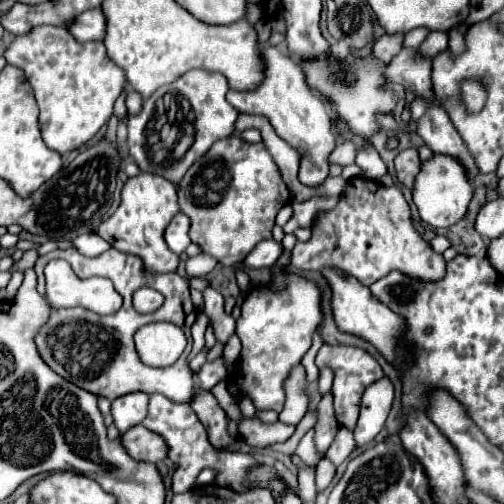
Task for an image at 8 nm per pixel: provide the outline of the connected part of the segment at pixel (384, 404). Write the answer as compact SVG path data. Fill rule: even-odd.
M388 376L380 378L378 382L374 382L364 390L364 396L360 402L358 428L354 428L358 446L366 446L368 442L372 442L376 434L384 428L392 402L394 402L394 386Z

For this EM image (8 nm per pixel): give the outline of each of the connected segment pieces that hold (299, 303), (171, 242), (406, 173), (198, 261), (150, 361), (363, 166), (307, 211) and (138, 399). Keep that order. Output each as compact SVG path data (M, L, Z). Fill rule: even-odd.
M288 276L284 292L272 292L268 286L250 290L242 304L242 316L236 320L236 334L242 342L238 368L242 376L242 390L254 402L256 410L282 412L286 402L284 382L294 366L312 346L312 332L320 326L320 290L314 282L300 276Z
M182 212L176 214L172 218L172 222L170 222L170 226L164 232L166 244L170 246L172 252L182 254L188 248L188 244L192 242L190 236L188 236L188 230L190 230L190 218L186 214L182 214Z
M406 148L402 150L396 160L396 176L398 176L398 182L404 184L406 188L414 188L414 178L418 176L420 168L422 168L422 160L418 156L418 150L416 148Z
M200 254L200 256L194 256L186 262L186 272L190 274L190 278L194 276L206 276L212 268L216 266L216 260L208 254Z
M164 322L144 326L142 330L138 330L134 340L140 358L148 366L164 368L172 366L174 360L178 360L178 356L172 356L172 342L164 342Z
M362 150L356 154L356 164L362 170L362 176L370 178L370 180L380 180L384 174L388 174L388 168L384 164L384 160L378 156L376 150Z
M310 198L306 202L294 202L292 204L292 218L286 222L286 226L282 228L284 234L292 234L296 228L300 226L306 226L310 228L314 218L320 214L320 212L326 212L326 210L332 210L336 206L338 198Z
M134 392L122 398L116 398L112 402L114 424L120 432L126 432L128 428L140 424L146 418L146 414L148 414L148 394Z

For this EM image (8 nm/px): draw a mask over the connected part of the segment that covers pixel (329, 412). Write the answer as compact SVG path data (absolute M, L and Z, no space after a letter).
M328 392L328 394L322 396L322 400L320 400L320 404L318 404L318 422L316 422L316 426L314 426L314 430L316 430L316 438L314 438L314 440L316 440L316 448L318 448L322 454L330 448L330 444L332 444L332 440L334 440L338 428L340 428L340 424L338 424L336 416L334 416L332 394Z

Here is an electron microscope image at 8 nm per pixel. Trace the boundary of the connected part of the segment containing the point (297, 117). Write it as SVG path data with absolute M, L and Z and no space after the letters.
M262 46L260 60L264 64L262 84L246 92L230 90L226 94L226 100L238 112L266 116L274 126L276 134L302 152L302 162L298 172L300 182L306 186L320 186L328 176L328 156L334 150L336 142L334 134L330 132L330 116L326 112L326 104L306 86L306 78L300 66L288 54L282 54L276 46Z

